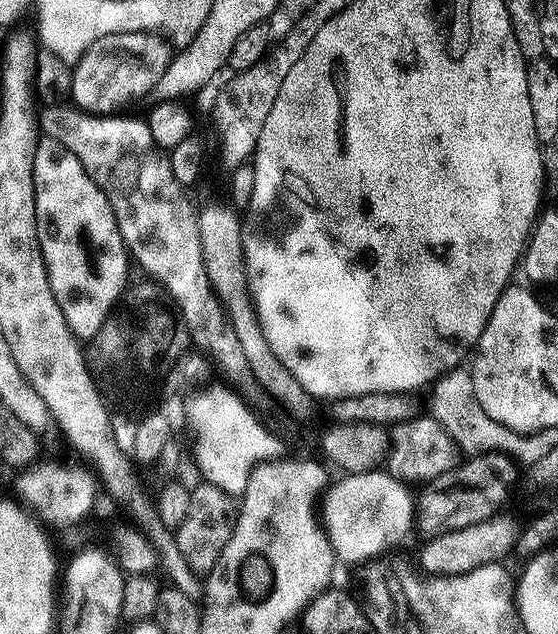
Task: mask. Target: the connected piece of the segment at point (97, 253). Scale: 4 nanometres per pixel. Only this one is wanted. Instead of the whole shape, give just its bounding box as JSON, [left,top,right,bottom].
[33,136,131,339]

